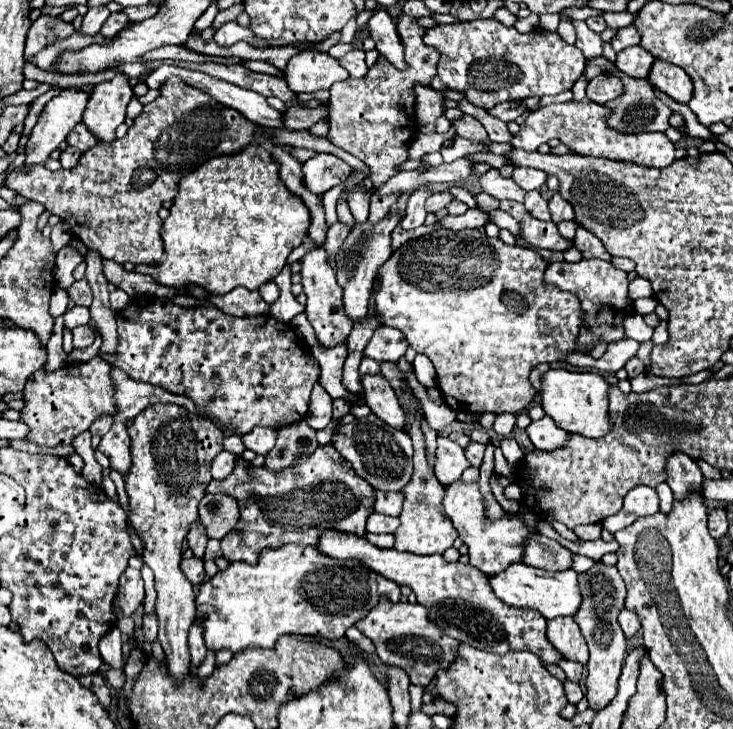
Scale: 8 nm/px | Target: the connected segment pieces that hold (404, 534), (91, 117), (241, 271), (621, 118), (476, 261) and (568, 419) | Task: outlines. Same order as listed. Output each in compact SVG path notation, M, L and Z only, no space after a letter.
M412 423L408 429L408 435L414 443L414 473L412 481L404 487L404 509L400 513L400 525L394 533L396 551L410 551L418 555L432 555L432 553L444 553L448 547L452 547L454 539L458 537L452 521L448 521L448 515L442 509L444 499L444 485L432 475L432 469L426 463L426 451L424 451L424 437L420 431L420 423Z
M116 73L112 81L98 83L84 111L84 125L100 143L116 141L116 129L126 119L126 105L132 99L128 77Z
M252 143L252 145L244 147L240 153L236 153L236 155L214 157L212 161L206 161L204 165L200 165L196 171L188 173L188 175L180 181L180 185L178 185L178 195L174 197L174 205L170 207L170 215L168 215L168 219L164 221L162 233L160 233L160 235L162 235L162 241L164 241L164 261L160 261L158 265L137 265L134 267L134 271L150 275L150 277L154 277L160 285L172 287L172 289L176 289L176 291L182 293L182 295L188 295L188 285L200 285L200 287L202 287L206 293L210 293L210 295L226 295L228 291L232 291L232 289L236 289L236 287L246 287L246 289L250 289L250 291L256 291L260 285L272 281L272 279L276 277L276 273L280 273L280 269L284 267L284 263L286 263L288 255L292 253L292 249L296 249L296 247L302 243L308 225L310 225L310 213L308 213L306 205L304 205L298 197L294 197L292 193L288 193L288 189L286 189L284 183L280 181L278 167L276 167L276 163L272 161L272 155L270 155L270 147L268 147L268 151L266 151L264 147Z
M614 73L624 83L624 95L606 103L612 113L608 115L608 127L616 127L618 133L642 133L642 131L666 131L672 115L656 95L648 79L632 79L624 73Z
M442 229L440 237L438 235L424 235L420 239L408 241L404 243L400 249L396 249L390 259L378 269L378 279L374 283L372 295L376 301L376 313L380 313L380 321L382 325L388 327L396 327L404 333L406 341L410 343L410 347L416 353L426 355L436 369L436 383L438 389L442 391L444 401L448 403L448 407L456 413L464 411L464 413L472 413L472 415L482 415L482 413L518 413L522 411L536 395L536 389L530 385L528 375L530 369L538 363L554 363L554 361L562 361L564 353L574 351L576 345L576 337L578 337L578 327L580 327L580 317L582 317L582 309L578 299L568 293L568 291L560 291L552 285L544 285L544 269L548 267L548 263L530 247L522 247L522 245L506 245L500 239L492 239L488 237L482 229L464 229L464 231L448 231Z
M564 367L548 369L542 375L540 399L544 413L550 415L556 421L556 425L568 433L598 439L612 429L612 423L608 419L608 383L600 373L574 373L566 371Z

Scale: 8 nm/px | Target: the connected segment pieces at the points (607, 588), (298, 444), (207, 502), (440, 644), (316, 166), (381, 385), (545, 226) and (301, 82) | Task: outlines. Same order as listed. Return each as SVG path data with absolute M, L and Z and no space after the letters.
M596 561L594 567L588 569L586 573L578 573L578 587L582 591L582 603L580 609L574 613L574 621L580 625L582 635L590 649L590 659L586 665L588 675L584 679L586 699L590 707L598 711L614 699L616 683L626 655L626 637L618 625L618 613L620 609L624 609L626 601L626 587L618 569L614 565L604 565L602 561Z
M306 419L296 421L296 425L286 425L278 429L276 445L264 457L264 467L270 471L284 471L294 465L300 455L312 455L318 447L316 429L312 429Z
M204 495L198 509L210 539L222 539L240 519L238 501L228 495Z
M380 597L376 607L372 607L362 621L356 623L356 627L370 637L370 641L376 647L378 657L386 665L396 665L402 671L408 673L410 681L414 685L426 687L438 669L448 669L454 661L454 653L458 647L456 639L446 637L432 621L428 621L426 609L420 605L412 605L408 601L392 603L388 597Z
M318 153L306 163L302 163L304 185L308 185L310 193L326 193L334 185L340 185L350 175L350 165L342 159L326 153Z
M368 373L368 377L362 377L362 387L366 405L372 409L372 413L380 417L386 425L402 429L404 413L400 409L400 403L396 401L396 393L392 393L392 385L384 381L384 375Z
M500 201L500 209L510 213L512 217L516 217L520 221L520 239L524 243L528 243L530 247L536 247L536 249L550 249L550 251L564 251L568 247L572 247L570 241L566 241L556 225L552 221L544 223L544 221L538 221L534 219L522 203L516 203L516 201Z
M300 51L288 61L284 79L294 93L314 93L330 89L336 81L348 79L348 71L340 65L340 59L322 51Z

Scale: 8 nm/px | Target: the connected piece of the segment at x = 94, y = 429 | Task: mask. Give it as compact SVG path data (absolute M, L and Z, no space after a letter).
M104 415L104 417L98 417L92 425L90 425L90 433L92 435L104 435L108 433L108 429L112 427L112 415Z

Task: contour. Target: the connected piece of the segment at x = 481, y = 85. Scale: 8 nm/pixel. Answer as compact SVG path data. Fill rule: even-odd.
M496 19L436 25L426 29L424 43L440 53L438 77L442 83L480 109L492 109L504 101L524 101L526 97L558 95L572 89L586 67L580 49L566 45L558 33L546 29L518 33Z

